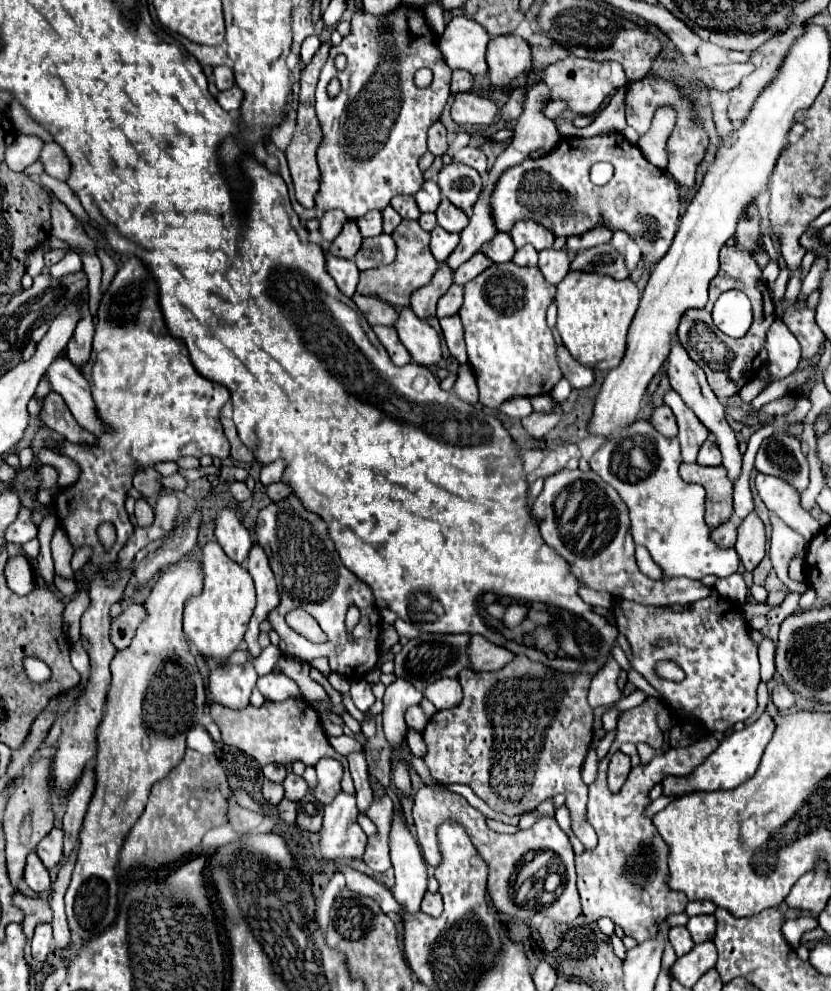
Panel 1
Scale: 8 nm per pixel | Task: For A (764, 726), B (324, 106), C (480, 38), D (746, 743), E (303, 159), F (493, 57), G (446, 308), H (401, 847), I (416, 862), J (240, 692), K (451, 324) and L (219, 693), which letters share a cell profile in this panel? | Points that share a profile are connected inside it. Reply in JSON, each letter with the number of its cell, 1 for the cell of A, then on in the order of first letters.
{"A":1,"B":2,"C":3,"D":1,"E":4,"F":5,"G":6,"H":7,"I":7,"J":8,"K":9,"L":8}

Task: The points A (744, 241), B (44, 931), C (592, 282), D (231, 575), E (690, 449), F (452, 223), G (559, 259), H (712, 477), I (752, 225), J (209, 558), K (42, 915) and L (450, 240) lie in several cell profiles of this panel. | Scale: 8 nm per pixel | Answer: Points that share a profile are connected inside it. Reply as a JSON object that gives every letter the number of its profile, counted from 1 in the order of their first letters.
{"A":1,"B":2,"C":3,"D":4,"E":5,"F":6,"G":7,"H":8,"I":1,"J":4,"K":9,"L":10}

